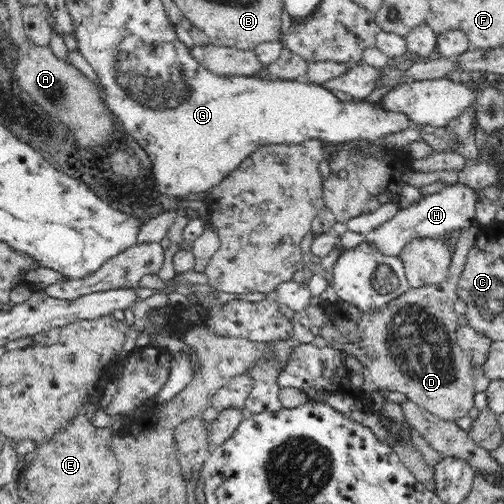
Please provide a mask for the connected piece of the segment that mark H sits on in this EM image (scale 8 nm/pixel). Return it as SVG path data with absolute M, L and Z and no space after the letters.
M462 184L447 185L440 192L422 196L421 199L408 208L401 208L394 218L380 224L378 228L367 232L364 240L376 247L376 251L386 256L398 257L404 245L414 238L448 237L456 228L468 228L475 225L476 203L480 200L480 192L475 188Z

